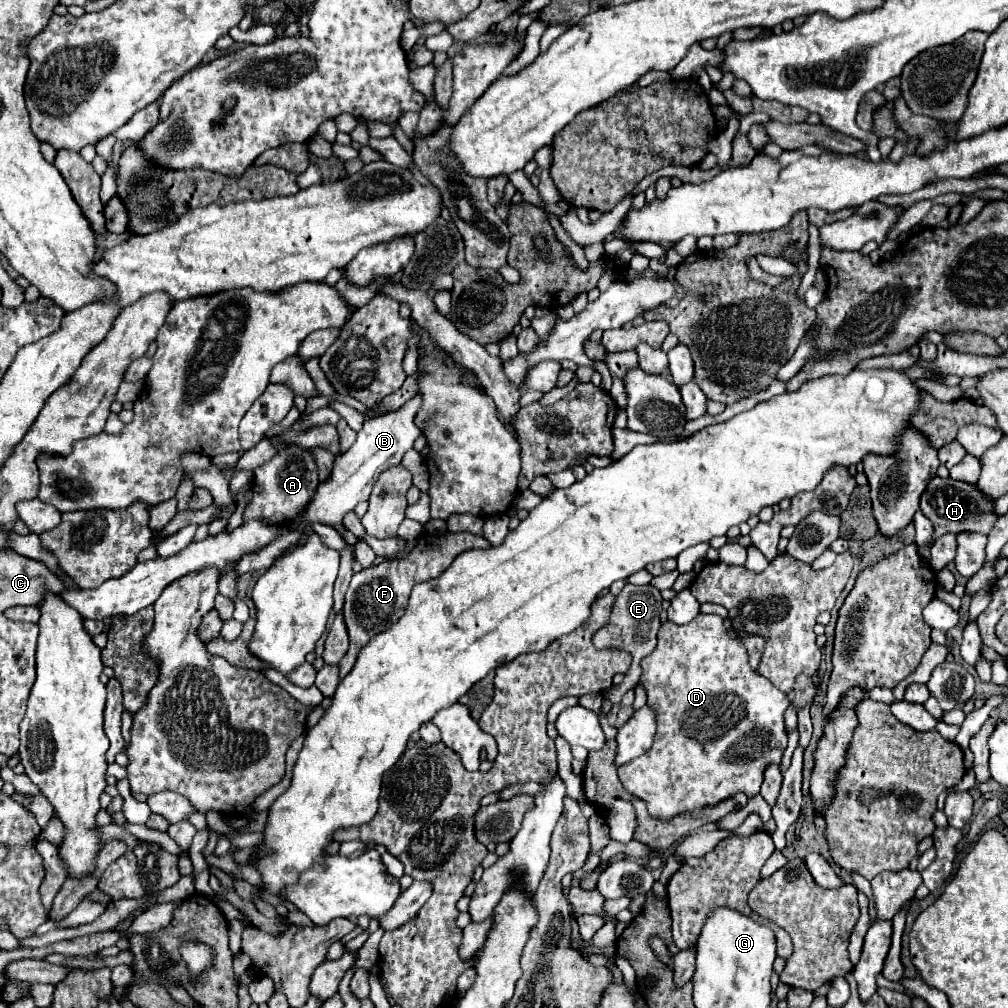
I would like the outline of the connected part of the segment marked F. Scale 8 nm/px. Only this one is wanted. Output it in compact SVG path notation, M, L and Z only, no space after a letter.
M448 532L440 538L424 534L406 558L382 562L380 566L356 572L352 576L350 588L346 592L346 602L344 602L344 608L342 608L344 624L346 624L346 630L348 630L348 636L350 636L350 648L344 654L344 658L338 662L340 680L352 670L360 648L366 646L376 634L388 630L394 622L400 620L400 616L406 610L408 596L410 596L412 588L418 582L428 582L432 578L438 578L452 564L452 560L458 554L466 552L466 550L472 550L472 548L490 548L490 544L482 536L474 536L474 534L468 534L468 532L458 532L458 534Z

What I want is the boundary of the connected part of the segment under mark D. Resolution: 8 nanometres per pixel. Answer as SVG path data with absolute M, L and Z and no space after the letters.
M698 614L692 622L688 624L674 624L670 620L662 622L660 630L658 630L658 644L654 648L652 654L648 654L642 662L642 676L638 680L640 686L644 686L646 690L646 696L648 696L648 706L654 710L656 714L656 736L654 736L654 744L650 746L650 750L642 756L638 756L636 760L624 764L618 768L618 778L620 782L624 784L624 788L638 796L640 800L646 802L646 808L648 808L648 814L656 820L670 820L678 814L690 814L694 810L702 810L706 806L714 806L726 798L732 798L736 796L738 792L746 794L748 798L754 798L758 792L760 792L760 784L764 780L764 770L770 766L770 764L780 764L782 760L782 754L786 750L786 724L784 724L784 710L790 706L790 700L784 692L780 692L770 680L764 680L764 676L760 676L756 670L750 668L748 664L748 652L746 648L726 632L724 628L724 620L720 616L714 616L714 614Z

